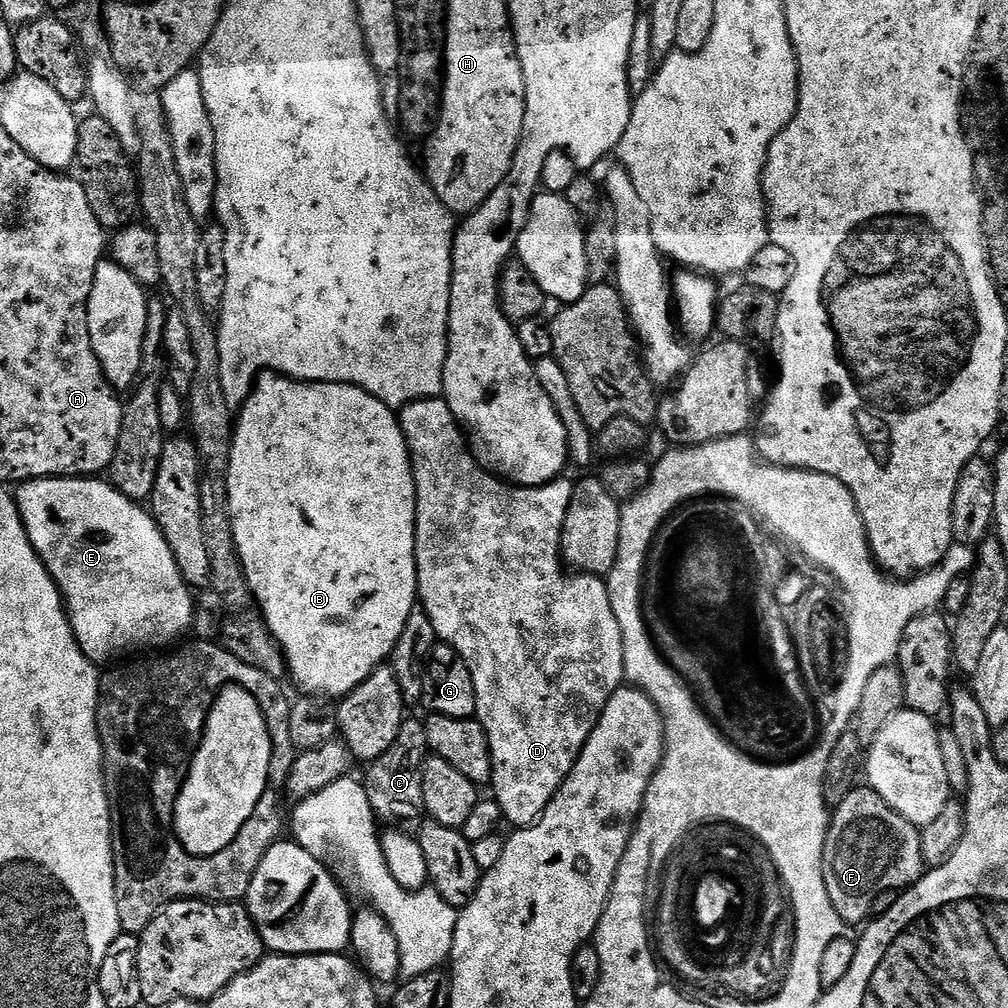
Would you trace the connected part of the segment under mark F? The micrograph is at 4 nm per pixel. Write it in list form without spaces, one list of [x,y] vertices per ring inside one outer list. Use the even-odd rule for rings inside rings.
[[[853,788],[831,813],[824,847],[826,894],[849,926],[863,925],[869,919],[874,898],[887,891],[911,888],[925,871],[920,829],[906,822],[872,788]]]

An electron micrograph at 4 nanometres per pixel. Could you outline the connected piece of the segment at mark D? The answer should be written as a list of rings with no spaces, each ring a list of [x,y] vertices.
[[[442,398],[431,400],[415,400],[405,408],[399,409],[400,425],[408,443],[408,453],[412,459],[412,473],[416,483],[416,586],[418,604],[430,618],[436,631],[437,641],[449,644],[466,662],[470,670],[470,678],[474,678],[474,694],[476,695],[476,715],[480,725],[486,730],[492,755],[491,795],[498,802],[505,821],[513,829],[527,828],[536,823],[540,815],[548,808],[558,794],[558,790],[566,782],[572,767],[578,762],[594,726],[602,718],[606,710],[606,702],[625,683],[624,674],[624,643],[622,630],[618,626],[618,618],[614,618],[614,606],[610,602],[607,583],[601,577],[587,574],[568,574],[562,563],[560,539],[564,533],[566,510],[570,510],[573,481],[557,478],[541,488],[521,488],[505,482],[501,477],[488,472],[476,461],[469,437],[450,406]]]

